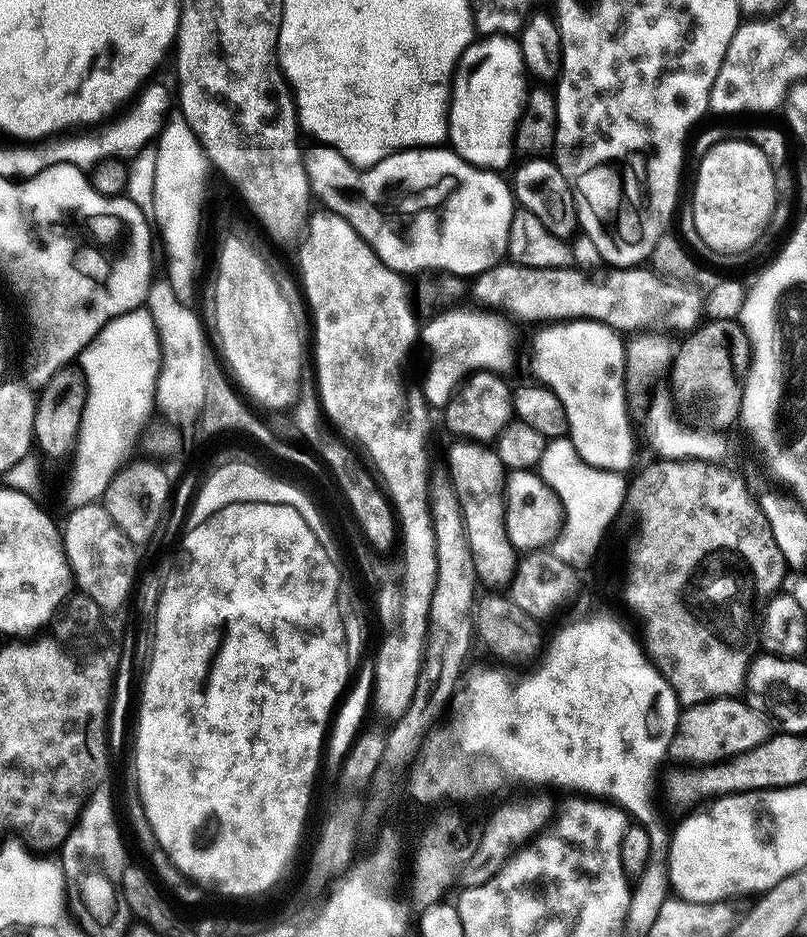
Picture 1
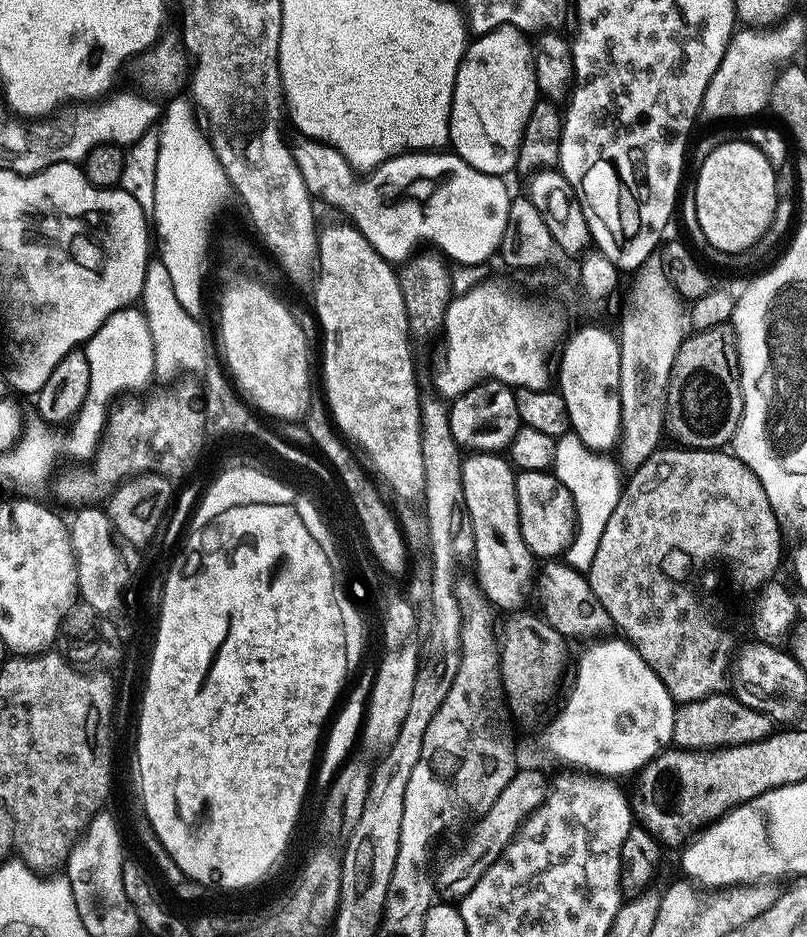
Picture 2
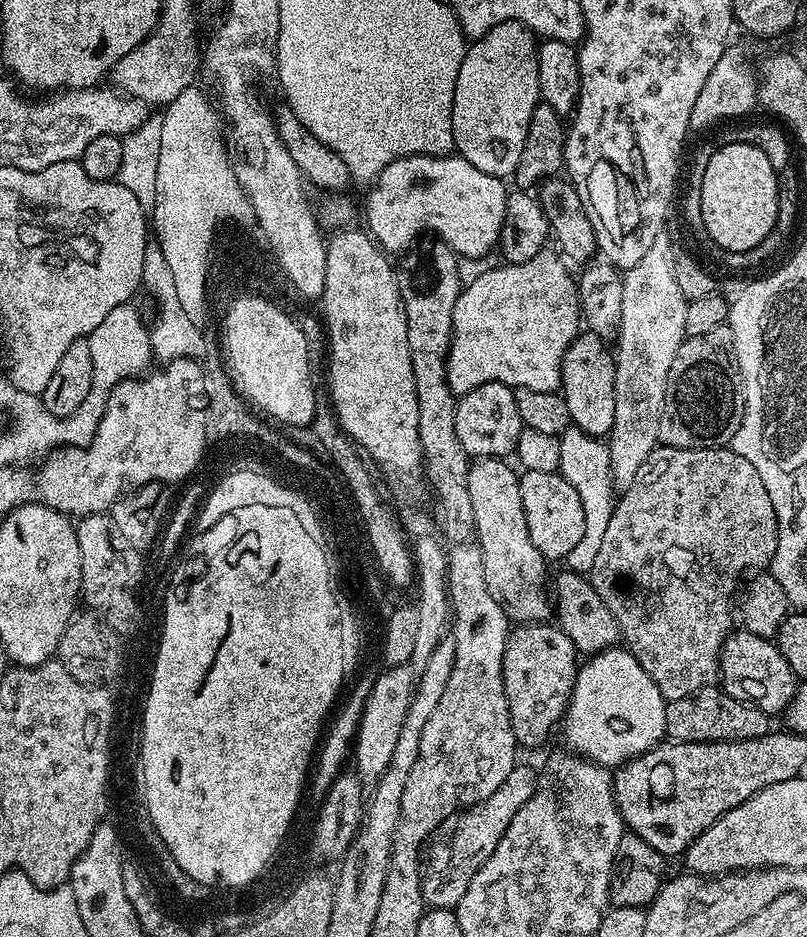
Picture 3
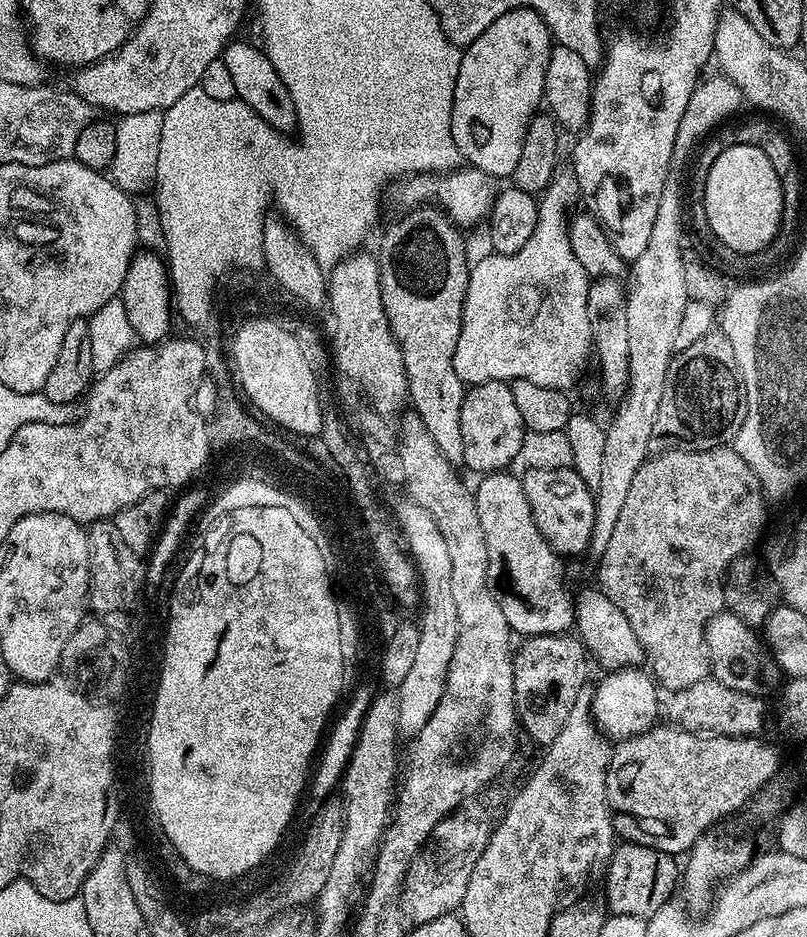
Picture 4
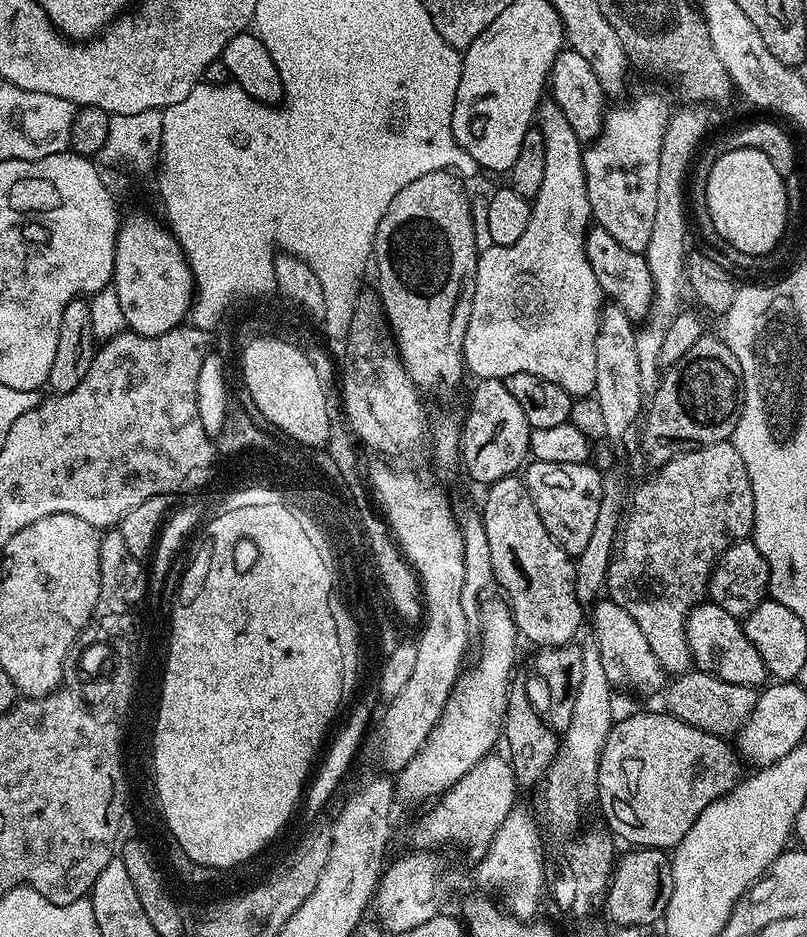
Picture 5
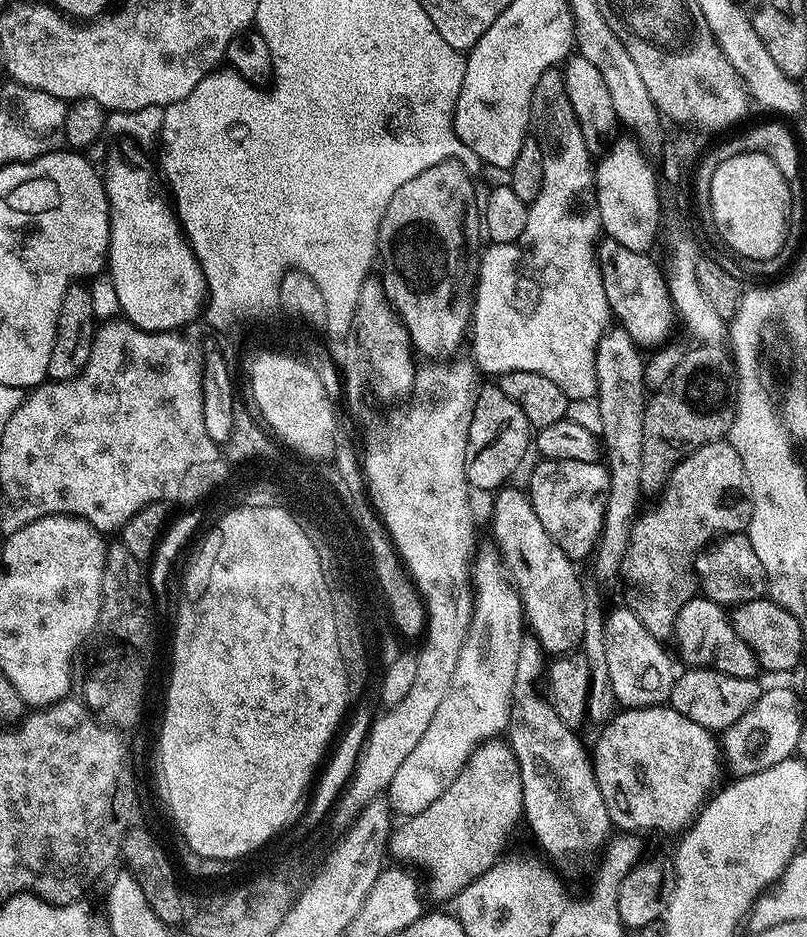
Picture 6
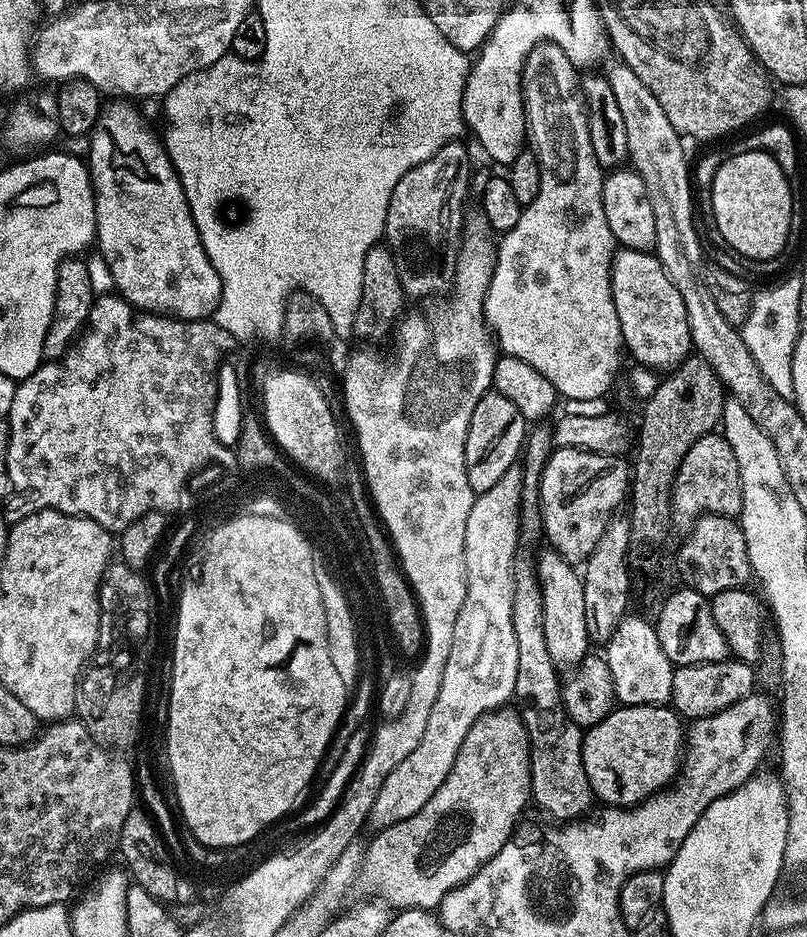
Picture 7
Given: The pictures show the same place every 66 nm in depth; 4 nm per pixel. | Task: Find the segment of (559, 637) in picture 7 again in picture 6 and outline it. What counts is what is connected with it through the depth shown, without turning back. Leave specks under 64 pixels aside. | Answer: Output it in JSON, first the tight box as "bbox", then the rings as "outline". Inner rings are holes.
{"bbox":[492,486,586,654],"outline":[[[505,486],[495,493],[492,504],[492,528],[500,542],[500,550],[508,562],[507,575],[520,595],[527,627],[548,654],[568,654],[581,643],[586,622],[585,585],[580,584],[577,565],[546,534],[546,526],[538,522],[534,506],[523,487]]]}

